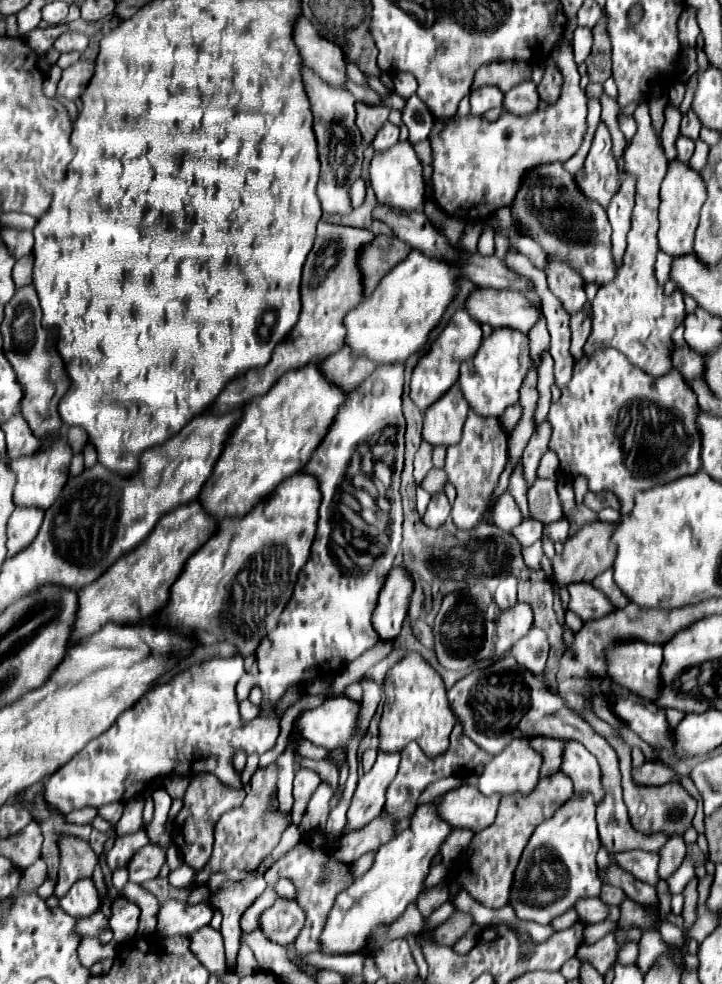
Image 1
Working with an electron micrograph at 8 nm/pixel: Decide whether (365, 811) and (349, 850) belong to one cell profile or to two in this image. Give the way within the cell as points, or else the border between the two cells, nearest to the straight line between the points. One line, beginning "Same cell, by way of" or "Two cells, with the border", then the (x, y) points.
Two cells, with the border (345, 835), (356, 830), (360, 831), (376, 816), (379, 816), (385, 807)

